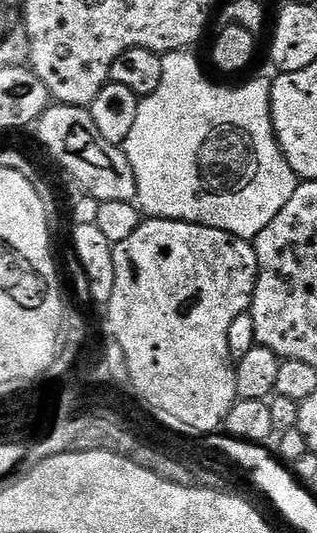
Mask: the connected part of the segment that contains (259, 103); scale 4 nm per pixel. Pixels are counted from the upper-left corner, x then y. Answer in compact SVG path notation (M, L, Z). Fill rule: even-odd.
M190 51L181 53L167 53L162 57L162 74L160 75L160 87L152 95L141 98L136 111L136 123L132 132L128 135L124 152L132 171L136 175L136 187L138 188L137 204L141 212L147 218L163 217L164 219L176 219L177 221L194 221L197 225L211 225L217 229L223 229L229 233L235 233L238 237L253 239L257 237L276 215L292 199L294 192L298 190L300 178L292 171L288 159L282 153L278 140L274 138L274 124L270 114L270 81L267 78L258 77L247 85L238 85L235 89L229 89L226 85L213 85L208 78L202 74L202 65L194 58L195 54Z

